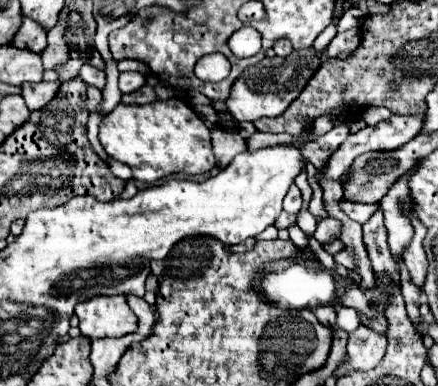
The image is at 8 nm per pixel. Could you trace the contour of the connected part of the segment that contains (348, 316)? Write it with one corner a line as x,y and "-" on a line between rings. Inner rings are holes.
337,308
337,328
345,330
345,332
353,332
359,326
359,318
357,318
357,310
355,308

